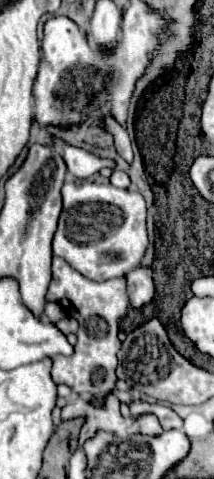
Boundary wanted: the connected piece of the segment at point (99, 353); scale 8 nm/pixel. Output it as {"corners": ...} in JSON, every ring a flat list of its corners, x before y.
{"corners":[[52,258,52,282,50,290,46,292,48,302,58,302,68,316,76,318,80,322,80,328,76,332,76,346,74,354,68,358,54,360,52,366,52,380,56,384,66,384,78,394,94,394,104,396,114,388,116,382,116,354,120,350,118,340,118,322,120,316,128,310,128,296,126,296,126,278,112,278,106,282,92,282,84,278,80,272,76,272,72,266,68,266,62,258]]}

